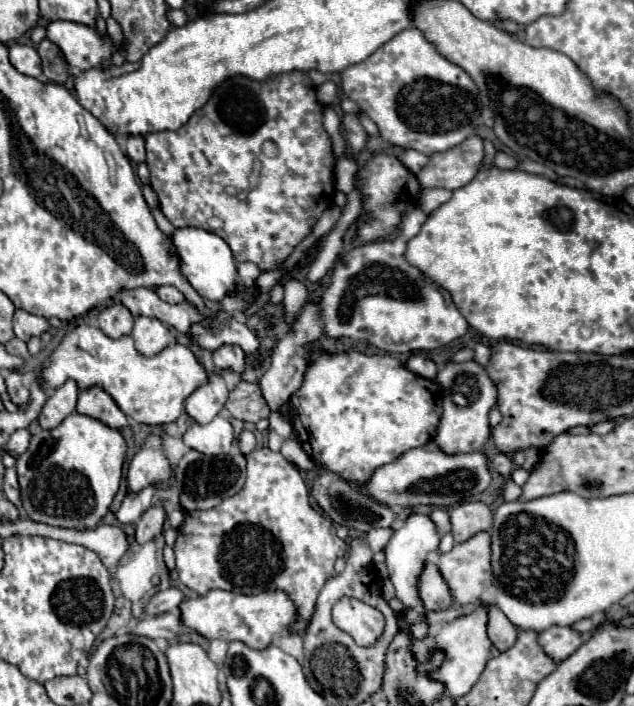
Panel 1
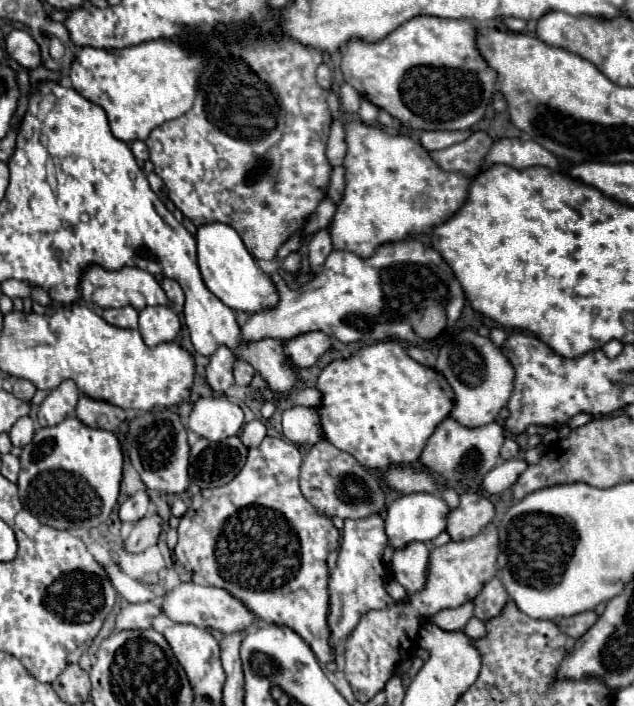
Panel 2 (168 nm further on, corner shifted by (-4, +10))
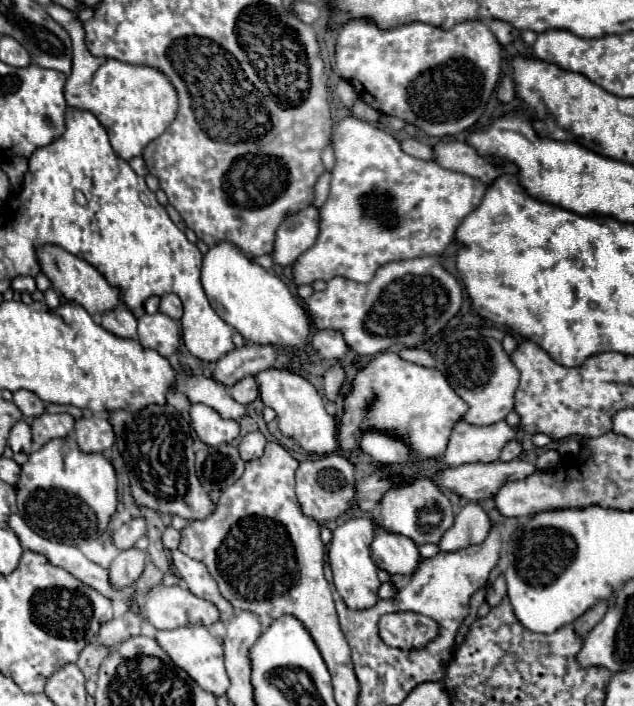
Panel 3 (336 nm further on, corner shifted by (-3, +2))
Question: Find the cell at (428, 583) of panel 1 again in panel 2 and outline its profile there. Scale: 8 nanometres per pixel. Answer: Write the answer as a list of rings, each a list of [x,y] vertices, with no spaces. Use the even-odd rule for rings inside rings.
[[[424,542],[406,544],[406,548],[394,550],[392,572],[396,580],[406,588],[406,592],[418,592],[424,588],[428,556],[430,550],[426,548]]]

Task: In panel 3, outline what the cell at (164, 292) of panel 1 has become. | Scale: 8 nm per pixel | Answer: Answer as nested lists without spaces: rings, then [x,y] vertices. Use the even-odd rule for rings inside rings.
[[[163,294],[159,310],[167,316],[173,316],[173,320],[181,320],[181,316],[183,316],[183,304],[177,294]]]

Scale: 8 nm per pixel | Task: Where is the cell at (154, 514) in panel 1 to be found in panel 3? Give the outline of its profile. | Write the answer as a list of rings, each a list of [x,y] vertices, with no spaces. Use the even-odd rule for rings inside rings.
[[[129,548],[129,550],[123,550],[115,560],[113,564],[109,566],[109,578],[111,578],[111,584],[115,588],[123,588],[127,584],[133,584],[143,568],[145,568],[145,562],[147,562],[147,552],[145,550],[139,550],[139,548]]]

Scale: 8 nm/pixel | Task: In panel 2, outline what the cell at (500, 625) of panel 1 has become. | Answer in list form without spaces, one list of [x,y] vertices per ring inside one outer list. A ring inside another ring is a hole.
[[[492,578],[484,590],[474,598],[474,616],[480,620],[488,620],[500,614],[504,604],[508,602],[508,594],[504,590],[504,584],[498,578]]]

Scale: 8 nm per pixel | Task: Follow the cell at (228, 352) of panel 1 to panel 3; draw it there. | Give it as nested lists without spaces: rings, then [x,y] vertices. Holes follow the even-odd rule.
[[[245,376],[231,388],[231,398],[239,404],[251,404],[259,396],[259,386],[253,376]]]

